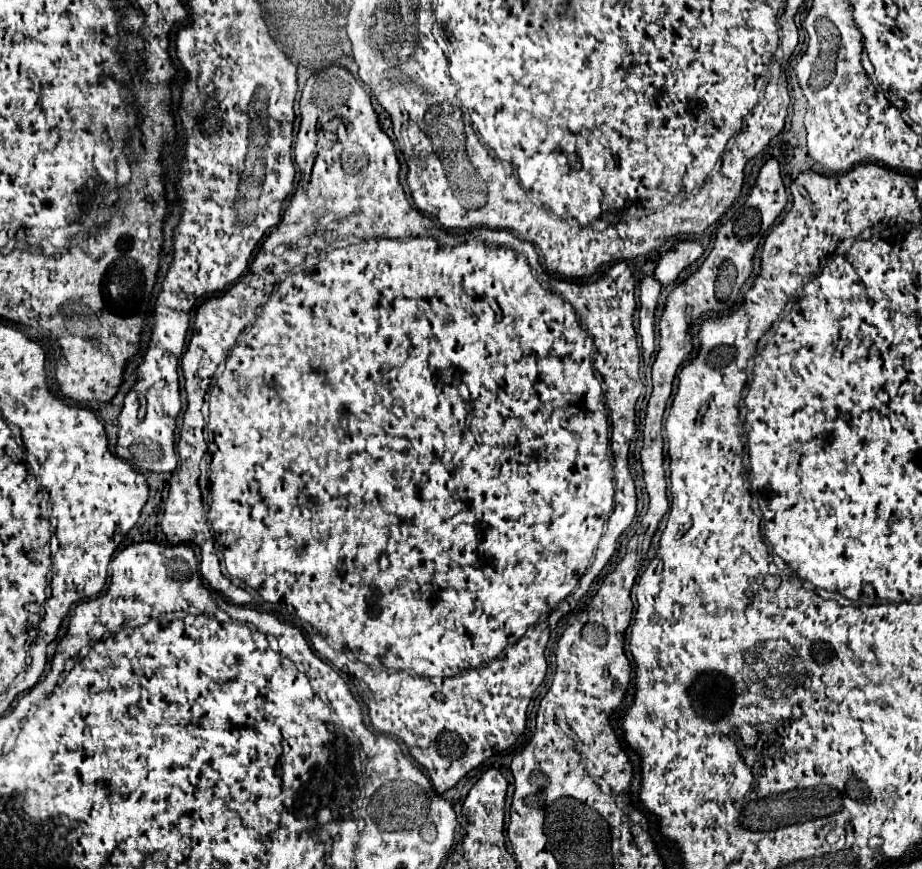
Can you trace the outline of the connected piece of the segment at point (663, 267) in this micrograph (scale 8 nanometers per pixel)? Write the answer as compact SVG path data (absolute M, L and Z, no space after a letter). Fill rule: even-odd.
M681 242L675 250L667 252L667 256L663 256L659 260L653 276L659 280L659 284L663 288L669 288L669 286L673 286L677 282L679 274L689 264L693 264L701 254L703 254L701 244L697 244L697 242Z

